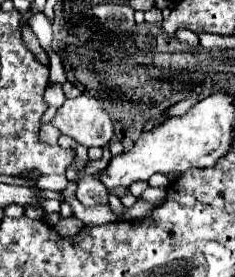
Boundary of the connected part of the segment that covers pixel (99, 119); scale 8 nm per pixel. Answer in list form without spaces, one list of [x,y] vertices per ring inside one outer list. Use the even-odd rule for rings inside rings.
[[[81,94],[79,98],[65,100],[51,120],[61,134],[77,140],[85,148],[105,146],[113,136],[113,122],[109,114],[91,96]]]

